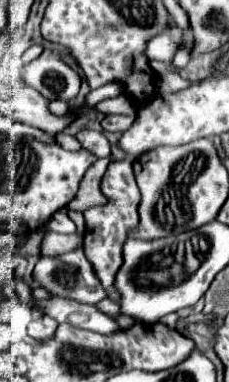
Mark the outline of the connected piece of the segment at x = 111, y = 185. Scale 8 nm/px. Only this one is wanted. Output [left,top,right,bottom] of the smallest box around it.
[83,162,139,302]

